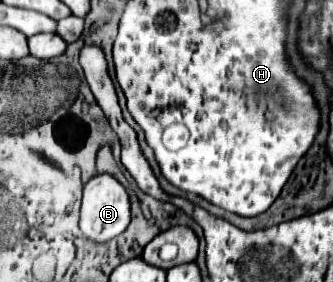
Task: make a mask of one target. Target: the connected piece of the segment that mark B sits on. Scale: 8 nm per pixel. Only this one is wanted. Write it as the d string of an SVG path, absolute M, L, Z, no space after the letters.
M95 174L83 188L83 206L81 206L81 232L97 242L107 242L119 236L131 222L131 204L127 190L111 174Z

